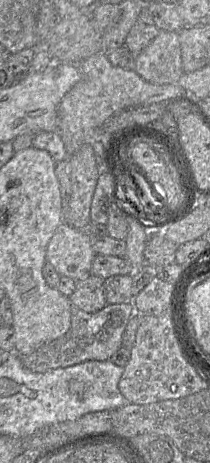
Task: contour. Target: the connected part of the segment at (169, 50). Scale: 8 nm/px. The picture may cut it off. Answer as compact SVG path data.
M160 31L159 34L135 56L134 71L153 84L178 84L185 73L181 60L179 33Z

